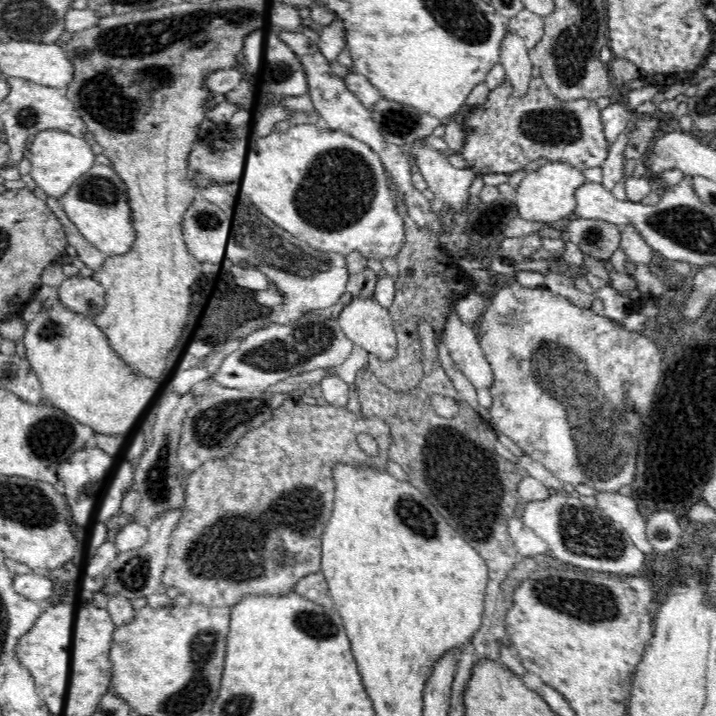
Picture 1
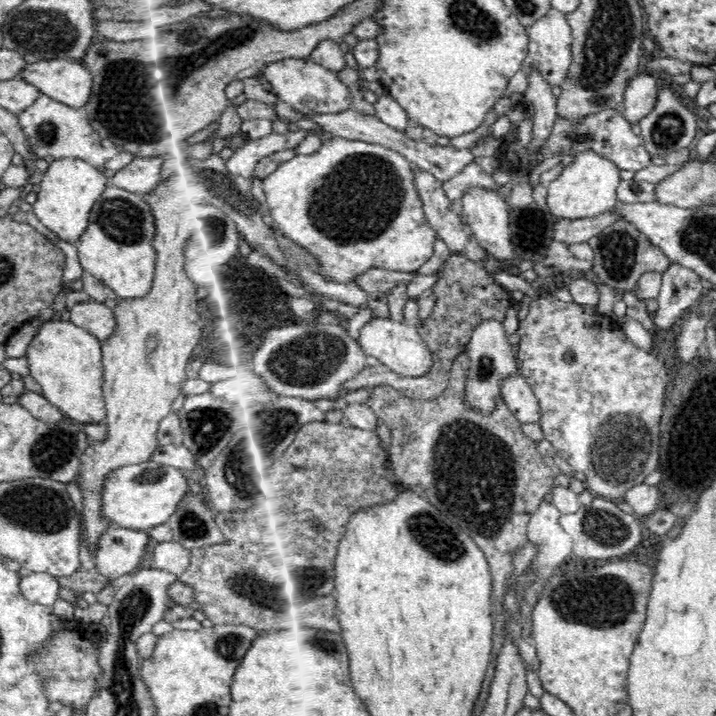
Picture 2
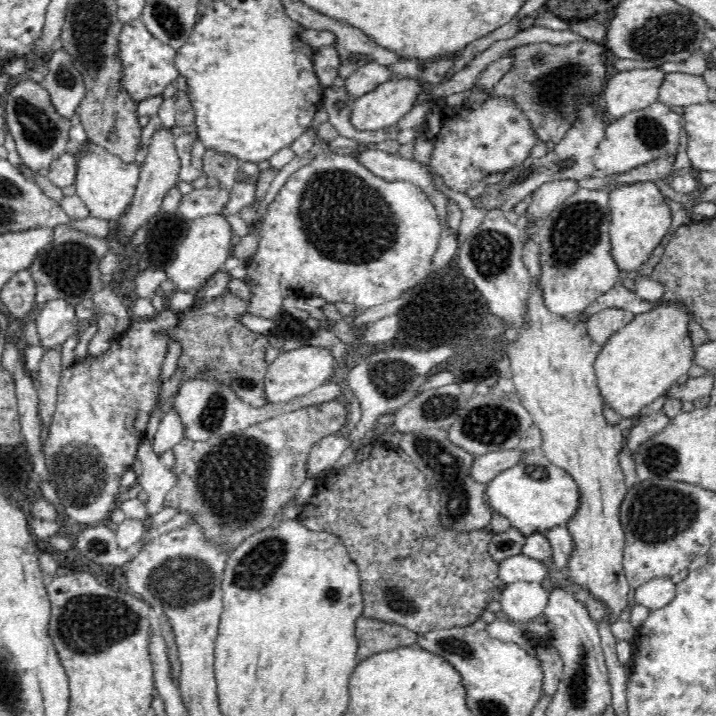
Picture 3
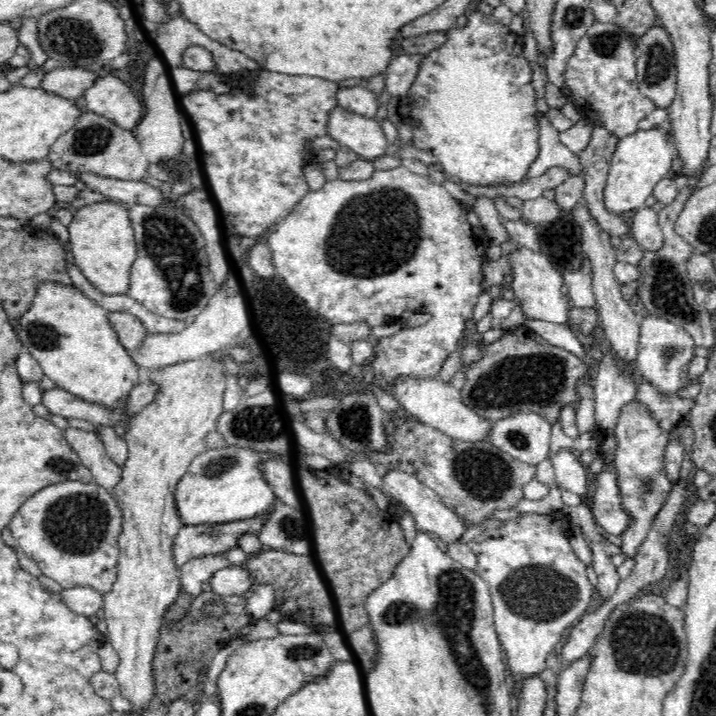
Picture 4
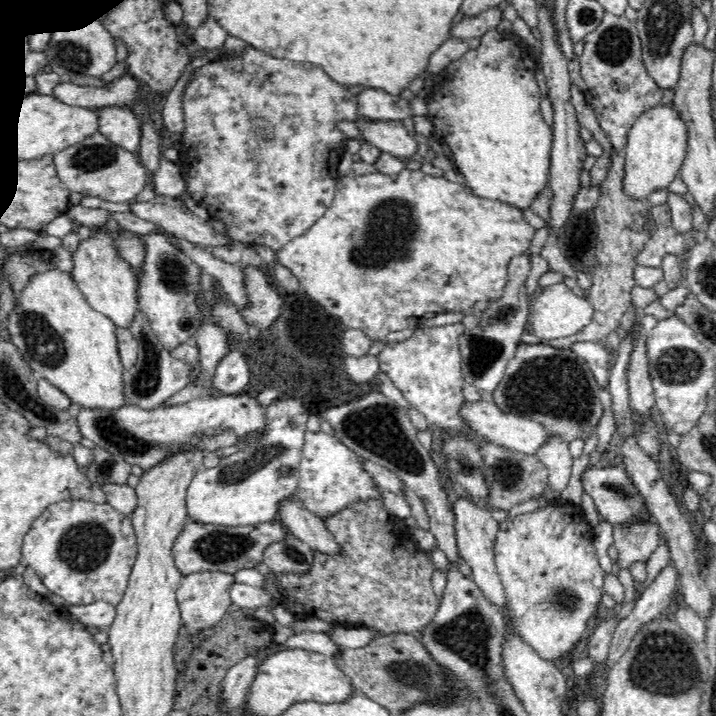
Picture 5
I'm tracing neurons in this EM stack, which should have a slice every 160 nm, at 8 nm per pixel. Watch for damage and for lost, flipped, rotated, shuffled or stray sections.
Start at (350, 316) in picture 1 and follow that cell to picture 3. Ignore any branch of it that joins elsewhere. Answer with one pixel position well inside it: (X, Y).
(307, 367)

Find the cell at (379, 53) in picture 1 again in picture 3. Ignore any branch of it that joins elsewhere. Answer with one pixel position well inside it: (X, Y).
(254, 86)

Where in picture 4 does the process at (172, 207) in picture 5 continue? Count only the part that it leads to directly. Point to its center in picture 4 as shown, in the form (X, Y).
(129, 192)

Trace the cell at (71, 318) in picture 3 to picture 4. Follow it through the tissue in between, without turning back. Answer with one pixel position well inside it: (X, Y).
(664, 351)

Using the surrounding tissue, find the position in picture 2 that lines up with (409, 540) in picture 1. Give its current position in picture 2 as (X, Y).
(410, 540)

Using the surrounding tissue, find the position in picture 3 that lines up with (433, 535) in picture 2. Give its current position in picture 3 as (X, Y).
(281, 541)

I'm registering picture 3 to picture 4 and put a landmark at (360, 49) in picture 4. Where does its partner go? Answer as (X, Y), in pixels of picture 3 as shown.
(345, 45)

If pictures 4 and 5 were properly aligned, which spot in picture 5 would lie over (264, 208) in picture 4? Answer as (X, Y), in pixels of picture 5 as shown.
(274, 198)

